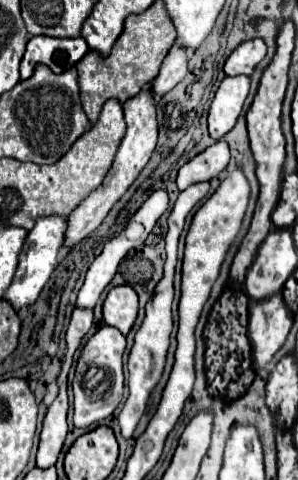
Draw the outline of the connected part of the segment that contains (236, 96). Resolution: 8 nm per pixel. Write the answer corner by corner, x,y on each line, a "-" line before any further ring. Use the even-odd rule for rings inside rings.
246,75
224,77
208,111
208,131
212,139
222,139
236,125
248,91
250,79

